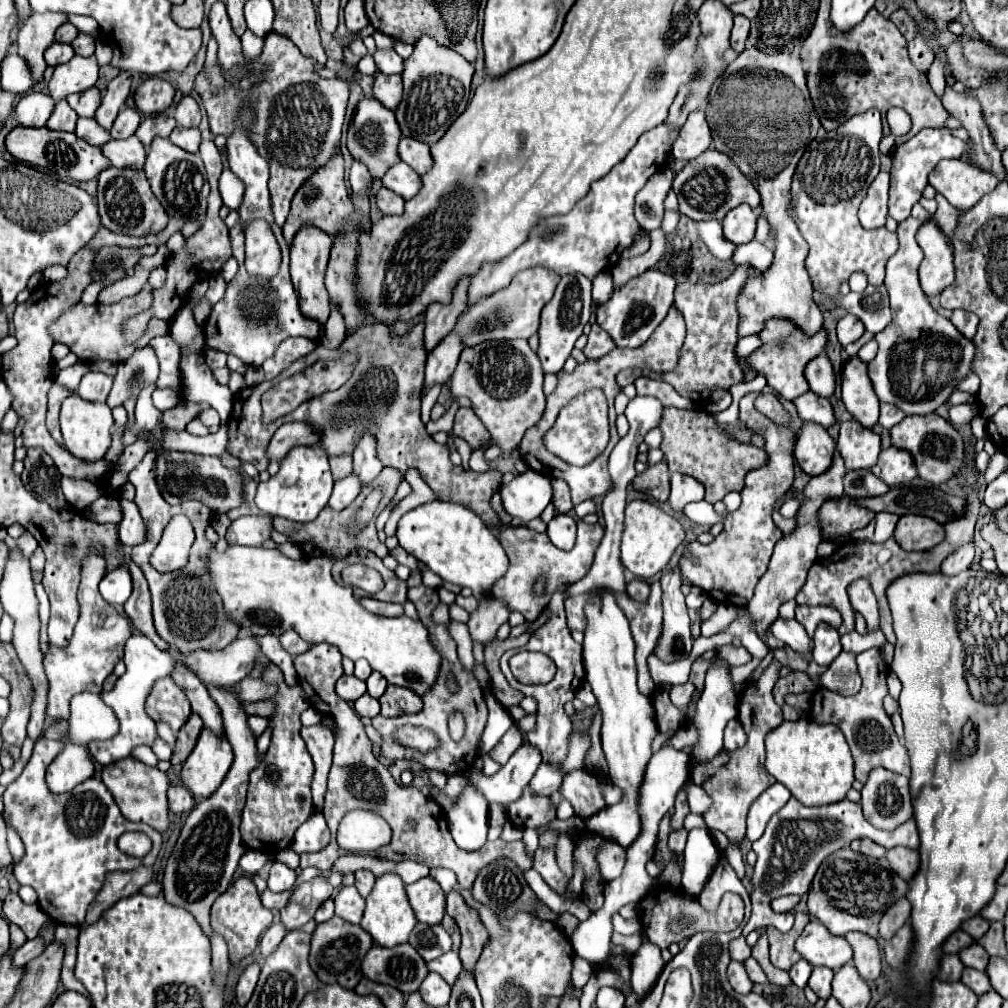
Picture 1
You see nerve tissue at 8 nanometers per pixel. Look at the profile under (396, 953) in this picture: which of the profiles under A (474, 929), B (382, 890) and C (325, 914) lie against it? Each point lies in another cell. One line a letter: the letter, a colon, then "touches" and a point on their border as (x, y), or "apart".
A: apart
B: touches (391, 946)
C: apart

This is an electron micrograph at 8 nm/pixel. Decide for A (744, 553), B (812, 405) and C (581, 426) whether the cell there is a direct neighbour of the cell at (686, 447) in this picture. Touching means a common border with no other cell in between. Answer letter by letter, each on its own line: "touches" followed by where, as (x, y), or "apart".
A: touches (756, 468)
B: apart
C: apart

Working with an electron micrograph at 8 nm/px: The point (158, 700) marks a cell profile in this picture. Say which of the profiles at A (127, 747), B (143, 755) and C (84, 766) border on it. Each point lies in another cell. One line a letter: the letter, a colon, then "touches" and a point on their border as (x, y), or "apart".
A: touches (146, 709)
B: apart
C: apart

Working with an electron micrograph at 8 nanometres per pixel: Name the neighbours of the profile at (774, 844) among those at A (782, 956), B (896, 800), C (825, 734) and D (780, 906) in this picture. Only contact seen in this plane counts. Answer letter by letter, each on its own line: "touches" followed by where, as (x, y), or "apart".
A: touches (781, 930)
B: touches (879, 828)
C: touches (815, 805)
D: touches (778, 897)

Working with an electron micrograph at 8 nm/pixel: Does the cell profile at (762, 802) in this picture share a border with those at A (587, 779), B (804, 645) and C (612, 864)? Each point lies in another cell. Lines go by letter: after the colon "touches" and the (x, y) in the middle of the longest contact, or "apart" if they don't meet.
A: apart
B: apart
C: apart

